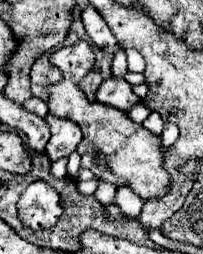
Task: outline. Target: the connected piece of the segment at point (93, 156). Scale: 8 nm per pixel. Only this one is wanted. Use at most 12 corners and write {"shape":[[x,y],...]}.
{"shape":[[85,40],[51,62],[49,112],[83,132],[81,168],[143,202],[171,176],[161,136],[125,112],[91,104],[79,82],[95,64]]}

